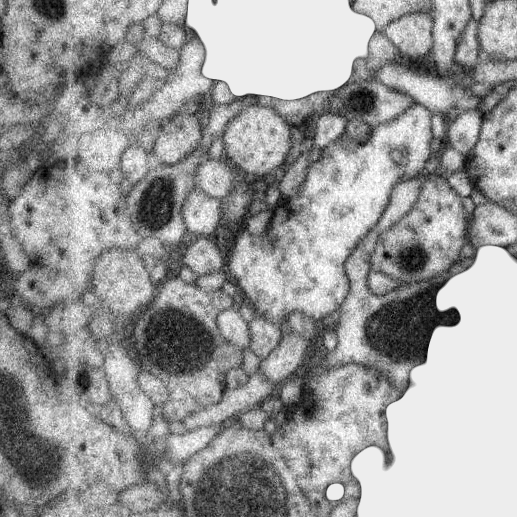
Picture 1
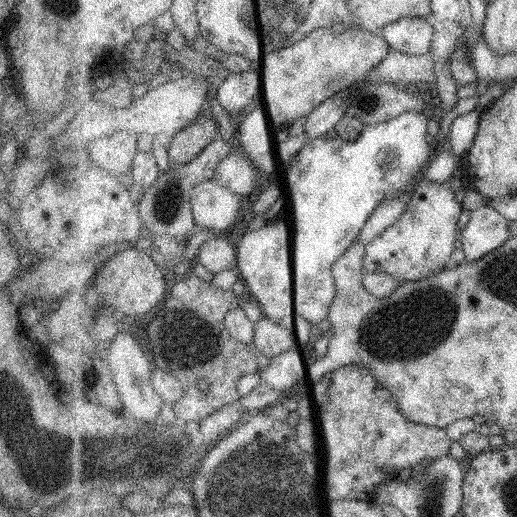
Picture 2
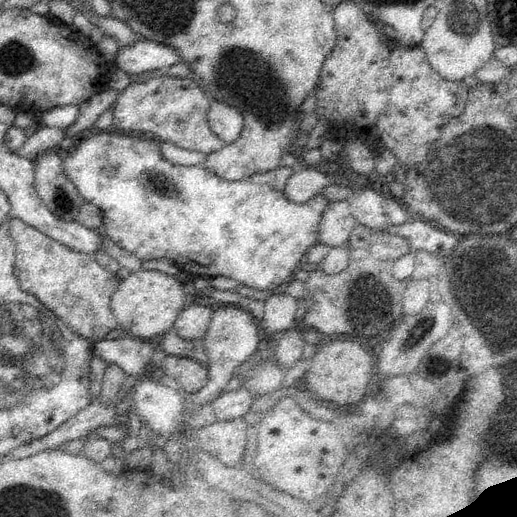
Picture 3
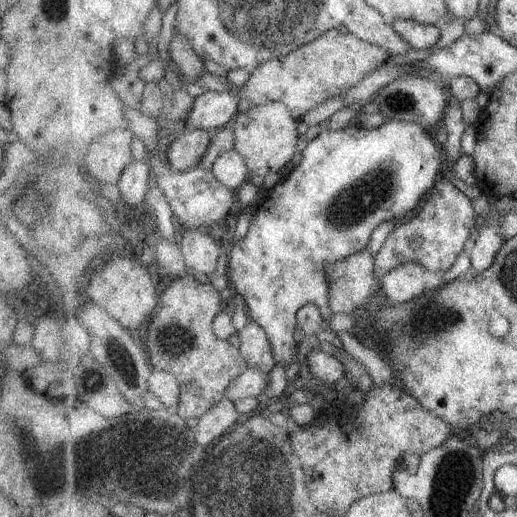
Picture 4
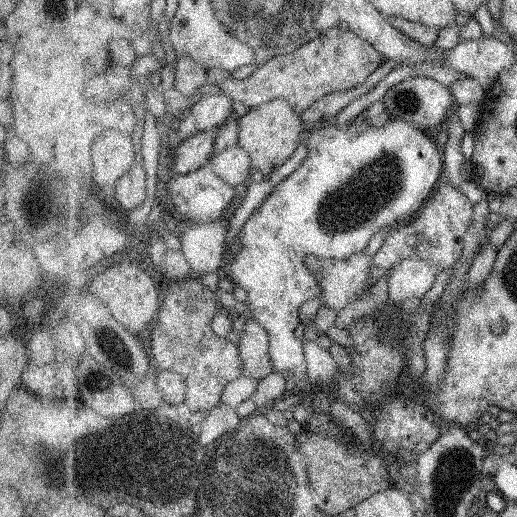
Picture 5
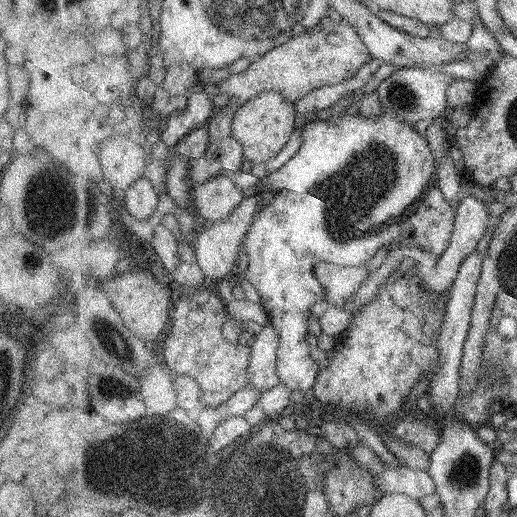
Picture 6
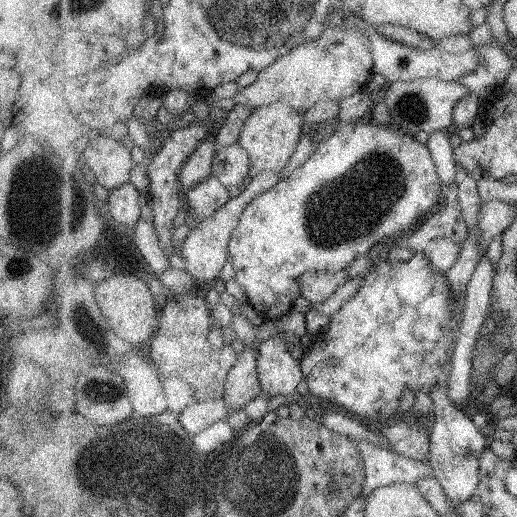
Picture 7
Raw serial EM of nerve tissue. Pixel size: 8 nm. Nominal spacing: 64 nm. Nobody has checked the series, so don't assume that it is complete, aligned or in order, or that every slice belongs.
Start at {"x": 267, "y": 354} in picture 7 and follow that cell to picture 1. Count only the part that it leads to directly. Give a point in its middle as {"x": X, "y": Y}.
{"x": 299, "y": 265}

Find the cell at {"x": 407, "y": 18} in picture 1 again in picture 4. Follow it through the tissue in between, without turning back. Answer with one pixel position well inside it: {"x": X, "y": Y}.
{"x": 420, "y": 36}

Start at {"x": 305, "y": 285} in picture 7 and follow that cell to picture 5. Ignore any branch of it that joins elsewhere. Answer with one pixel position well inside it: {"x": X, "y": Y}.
{"x": 343, "y": 281}

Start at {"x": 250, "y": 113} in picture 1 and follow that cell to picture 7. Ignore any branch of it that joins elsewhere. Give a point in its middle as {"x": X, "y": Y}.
{"x": 272, "y": 135}

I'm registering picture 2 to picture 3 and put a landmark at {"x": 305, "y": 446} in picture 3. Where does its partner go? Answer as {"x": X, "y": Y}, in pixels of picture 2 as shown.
{"x": 76, "y": 224}

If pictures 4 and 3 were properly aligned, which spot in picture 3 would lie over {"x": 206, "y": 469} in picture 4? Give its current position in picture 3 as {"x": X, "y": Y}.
{"x": 472, "y": 223}

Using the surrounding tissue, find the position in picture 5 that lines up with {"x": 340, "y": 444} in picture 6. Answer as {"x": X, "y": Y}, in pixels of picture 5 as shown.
{"x": 330, "y": 439}

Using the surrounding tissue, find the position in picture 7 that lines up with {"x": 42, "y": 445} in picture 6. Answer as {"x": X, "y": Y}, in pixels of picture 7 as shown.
{"x": 27, "y": 447}

